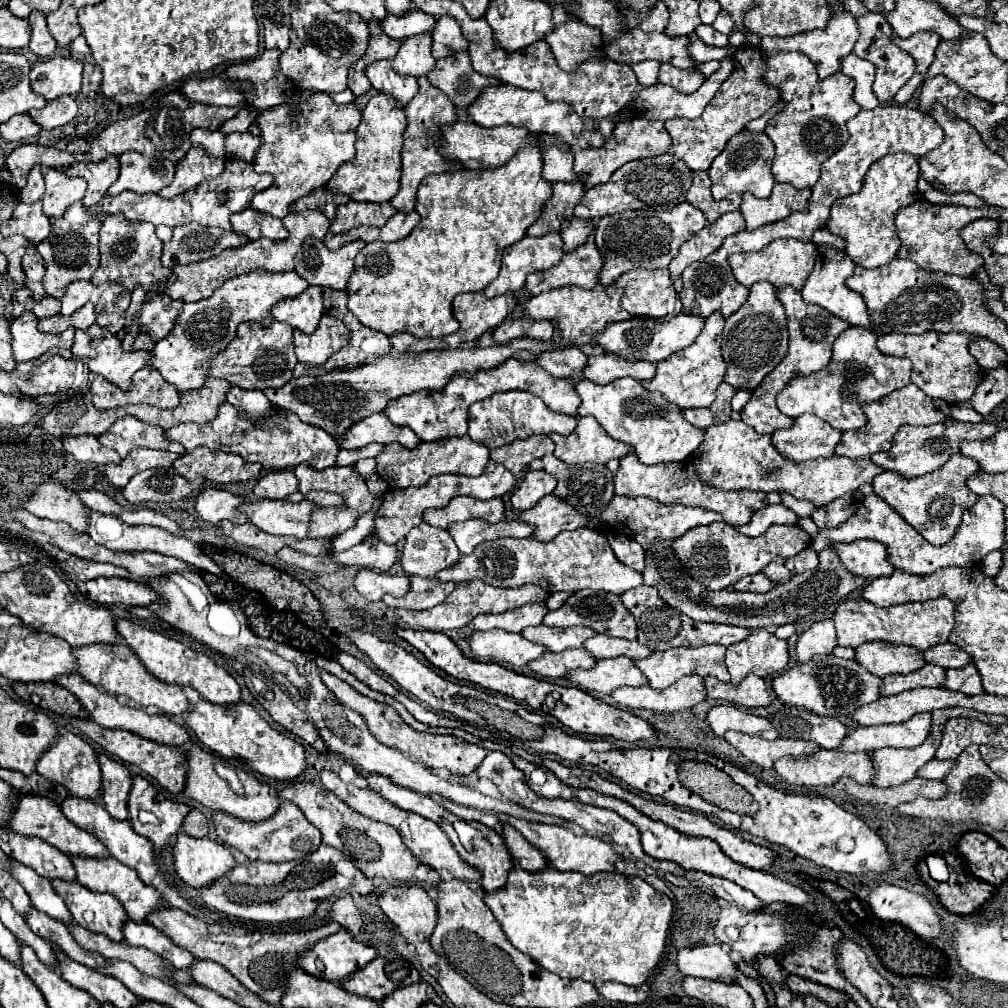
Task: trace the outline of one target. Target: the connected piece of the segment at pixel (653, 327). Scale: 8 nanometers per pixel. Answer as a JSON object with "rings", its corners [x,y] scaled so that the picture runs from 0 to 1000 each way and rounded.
{"rings":[[[674,311],[672,314],[668,314],[664,318],[640,316],[640,314],[622,316],[622,318],[614,318],[614,320],[604,320],[600,324],[600,328],[590,334],[590,340],[594,340],[602,348],[606,348],[614,354],[626,356],[626,358],[640,356],[640,358],[652,360],[652,358],[658,358],[660,354],[666,354],[668,350],[684,344],[693,334],[693,330],[697,326],[697,318],[699,316],[695,316],[695,314],[680,313],[680,311]]]}

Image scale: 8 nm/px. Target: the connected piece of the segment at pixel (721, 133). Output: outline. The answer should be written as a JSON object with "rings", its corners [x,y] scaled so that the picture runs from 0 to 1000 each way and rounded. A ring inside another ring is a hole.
{"rings":[[[735,45],[733,49],[729,49],[727,63],[729,63],[729,66],[737,66],[737,68],[727,68],[727,72],[715,82],[709,96],[701,102],[701,106],[693,118],[660,120],[660,128],[664,130],[666,140],[668,140],[664,152],[668,152],[672,158],[680,160],[684,164],[684,168],[688,168],[688,170],[701,170],[705,166],[707,158],[717,150],[719,142],[727,134],[737,130],[737,126],[743,120],[761,112],[775,98],[771,84],[763,84],[757,78],[759,68],[761,68],[761,59],[751,47]]]}

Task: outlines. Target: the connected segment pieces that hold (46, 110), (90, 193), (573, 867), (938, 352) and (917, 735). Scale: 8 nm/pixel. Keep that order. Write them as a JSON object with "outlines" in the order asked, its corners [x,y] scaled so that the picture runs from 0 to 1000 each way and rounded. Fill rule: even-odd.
{"outlines":[[[[64,94],[55,100],[47,100],[47,104],[39,110],[29,110],[35,122],[39,122],[43,128],[55,128],[61,124],[66,124],[76,116],[76,102],[72,96]]],[[[106,156],[98,162],[74,162],[70,166],[64,166],[64,172],[68,176],[82,176],[86,180],[86,191],[82,195],[84,205],[96,203],[106,188],[116,180],[118,176],[118,160],[116,156]]],[[[505,811],[505,818],[511,820],[515,826],[519,826],[519,830],[527,838],[535,840],[543,848],[547,860],[551,858],[551,862],[555,862],[555,864],[574,864],[578,868],[590,868],[596,864],[600,864],[600,866],[610,864],[610,854],[614,852],[614,848],[608,844],[606,836],[602,836],[602,834],[596,834],[596,832],[586,830],[586,828],[570,828],[563,820],[527,816],[527,814],[511,813],[511,811]]],[[[920,328],[916,332],[894,332],[894,330],[882,330],[878,334],[870,336],[870,344],[878,352],[886,354],[898,354],[906,360],[904,368],[904,380],[908,380],[916,390],[930,392],[936,390],[938,398],[941,400],[955,400],[961,398],[973,380],[975,368],[965,356],[965,352],[959,346],[961,336],[965,336],[961,330],[939,330],[939,344],[928,332],[926,328]]],[[[910,707],[902,715],[890,719],[868,719],[850,721],[842,725],[842,731],[834,735],[834,745],[866,745],[876,741],[910,741],[918,735],[924,721],[922,707]]]]}

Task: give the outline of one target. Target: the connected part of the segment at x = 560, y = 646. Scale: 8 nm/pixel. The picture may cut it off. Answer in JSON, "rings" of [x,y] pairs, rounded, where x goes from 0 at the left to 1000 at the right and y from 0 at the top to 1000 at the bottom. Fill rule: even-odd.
{"rings":[[[535,620],[535,622],[525,622],[519,624],[517,630],[527,636],[527,638],[535,638],[539,640],[543,646],[561,646],[564,642],[576,642],[576,638],[584,632],[590,630],[588,624],[584,622],[563,622],[563,624],[555,624],[555,622],[543,622],[543,620]]]}

